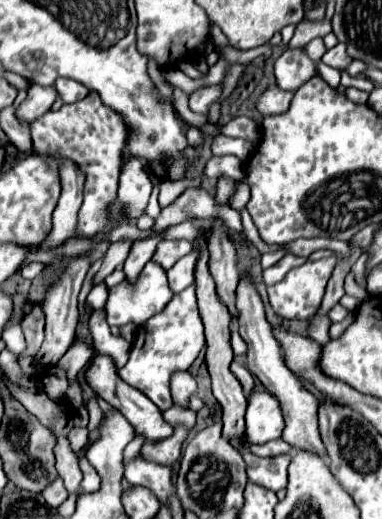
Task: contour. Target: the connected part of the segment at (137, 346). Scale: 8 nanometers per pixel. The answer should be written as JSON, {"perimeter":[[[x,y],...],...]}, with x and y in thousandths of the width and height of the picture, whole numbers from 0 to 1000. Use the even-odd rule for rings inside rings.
{"perimeter":[[[510,551],[458,566],[421,605],[390,613],[361,632],[335,697],[312,723],[332,740],[374,755],[416,790],[437,790],[448,786],[442,728],[469,713],[490,713],[537,667],[531,617],[521,613]]]}

